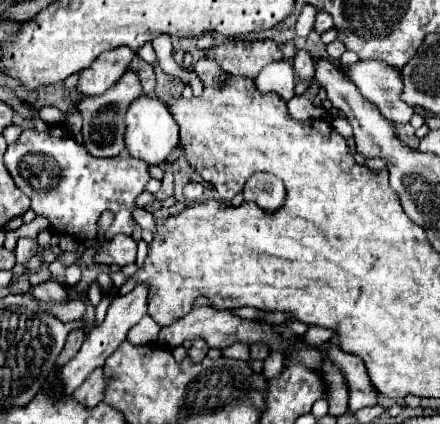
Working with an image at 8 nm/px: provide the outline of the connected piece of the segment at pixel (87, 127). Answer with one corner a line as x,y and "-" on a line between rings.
127,69
117,83
97,97
83,97
77,109
83,115
83,141
87,145
87,151
95,157
115,157
125,149
125,111
129,109
129,103
133,99
139,99
143,95
143,87
139,81
137,71

